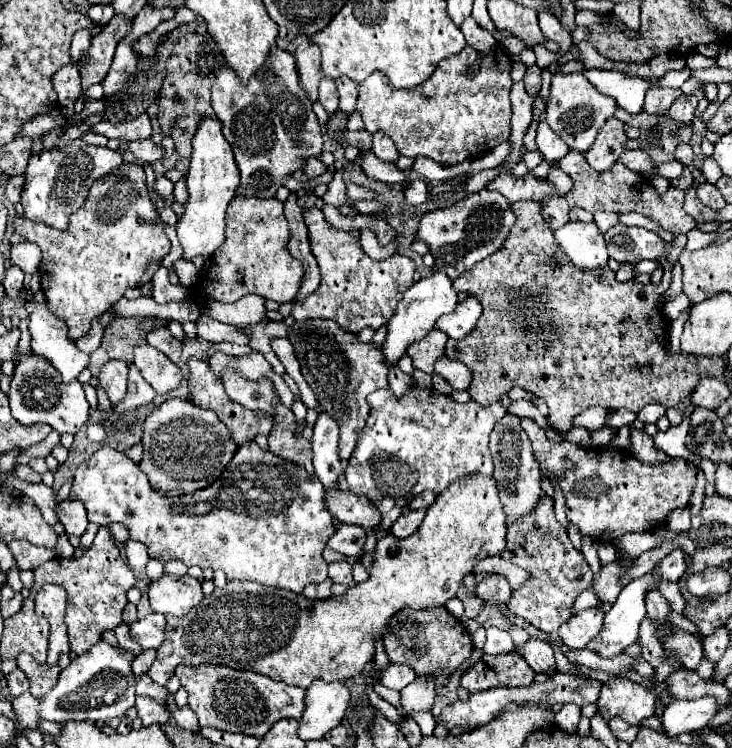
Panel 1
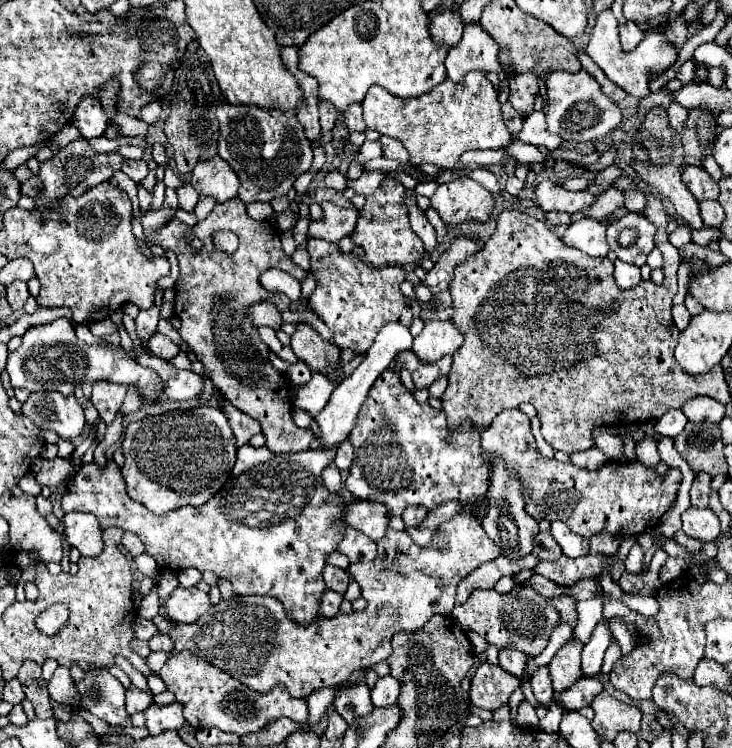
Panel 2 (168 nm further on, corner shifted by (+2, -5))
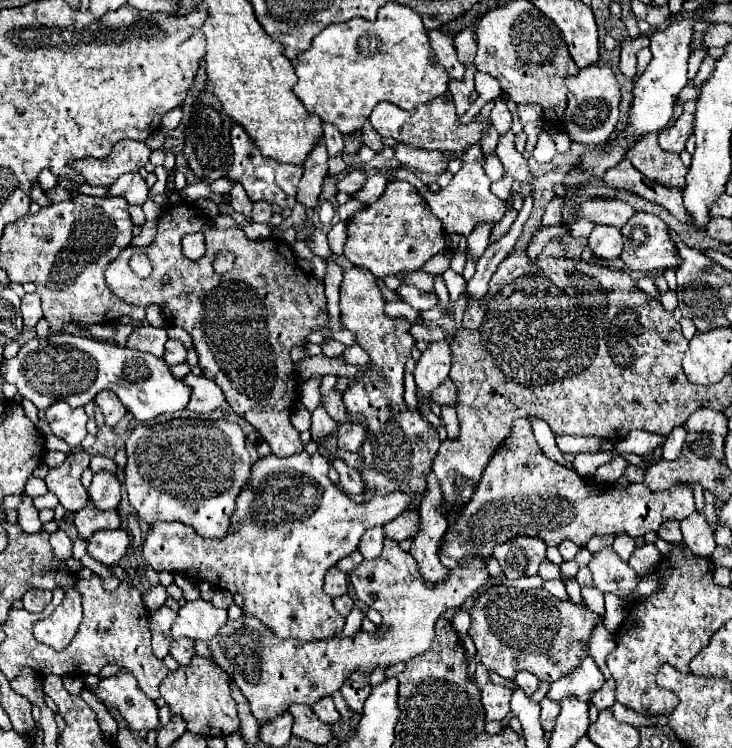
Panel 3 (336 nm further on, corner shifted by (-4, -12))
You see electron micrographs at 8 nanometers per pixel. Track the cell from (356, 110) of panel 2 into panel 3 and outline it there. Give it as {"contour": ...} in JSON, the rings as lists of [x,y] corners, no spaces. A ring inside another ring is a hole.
{"contour":[[[367,120],[365,126],[363,126],[363,144],[369,146],[373,152],[381,152],[383,150],[383,138],[375,132],[375,128],[371,126],[371,122]]]}

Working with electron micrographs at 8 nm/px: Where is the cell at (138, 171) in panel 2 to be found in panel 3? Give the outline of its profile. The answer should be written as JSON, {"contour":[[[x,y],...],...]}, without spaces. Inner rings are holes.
{"contour":[[[123,174],[111,186],[107,196],[121,196],[127,204],[143,204],[147,200],[147,184],[139,174]]]}

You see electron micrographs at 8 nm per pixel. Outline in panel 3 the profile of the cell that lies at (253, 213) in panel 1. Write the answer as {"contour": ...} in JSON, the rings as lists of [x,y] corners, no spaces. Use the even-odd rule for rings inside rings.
{"contour":[[[171,208],[167,213],[161,212],[159,226],[157,226],[157,236],[147,248],[137,248],[137,246],[127,246],[105,270],[105,282],[111,288],[111,292],[127,302],[127,304],[137,304],[137,306],[149,306],[157,304],[161,306],[165,318],[173,326],[185,328],[193,340],[195,340],[195,350],[199,354],[199,366],[203,374],[213,380],[223,392],[231,408],[245,418],[249,424],[257,428],[257,432],[263,436],[263,440],[271,446],[273,454],[277,456],[291,456],[303,452],[303,442],[299,440],[299,432],[293,428],[289,416],[291,410],[295,408],[295,368],[291,364],[289,352],[293,346],[305,346],[307,336],[313,330],[329,328],[329,310],[325,304],[325,286],[321,280],[317,280],[313,274],[303,272],[297,266],[297,258],[293,250],[283,242],[283,240],[247,240],[241,228],[227,228],[219,230],[211,226],[207,218],[195,215],[192,208]],[[194,213],[194,214],[193,214]],[[189,232],[203,232],[205,234],[205,244],[207,252],[201,260],[191,262],[185,256],[181,256],[181,238]],[[219,250],[231,250],[235,252],[235,268],[231,274],[215,274],[213,270],[213,258]],[[135,252],[143,252],[149,256],[153,262],[153,274],[149,278],[139,278],[131,268],[129,268],[129,258]],[[163,278],[169,278],[163,282]]]}

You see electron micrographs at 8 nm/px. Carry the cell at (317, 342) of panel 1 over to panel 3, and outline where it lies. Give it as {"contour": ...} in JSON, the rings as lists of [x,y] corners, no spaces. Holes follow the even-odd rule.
{"contour":[[[341,458],[333,460],[333,468],[335,468],[335,470],[339,472],[339,476],[341,476],[339,486],[343,488],[345,494],[353,496],[353,494],[363,494],[363,492],[365,492],[365,480],[361,478],[361,472],[359,472],[359,470],[347,466]]]}

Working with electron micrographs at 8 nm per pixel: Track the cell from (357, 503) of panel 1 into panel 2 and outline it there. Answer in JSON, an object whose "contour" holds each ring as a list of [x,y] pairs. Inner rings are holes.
{"contour":[[[351,501],[345,505],[345,521],[349,527],[365,533],[369,539],[379,541],[387,533],[387,509],[371,501]]]}

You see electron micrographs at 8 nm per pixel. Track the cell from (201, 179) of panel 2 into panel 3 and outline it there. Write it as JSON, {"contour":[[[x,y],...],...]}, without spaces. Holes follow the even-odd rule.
{"contour":[[[235,182],[233,190],[231,190],[231,206],[235,212],[243,214],[243,216],[251,216],[251,210],[253,210],[253,202],[249,200],[249,196],[245,194],[245,190],[241,188],[241,184]]]}

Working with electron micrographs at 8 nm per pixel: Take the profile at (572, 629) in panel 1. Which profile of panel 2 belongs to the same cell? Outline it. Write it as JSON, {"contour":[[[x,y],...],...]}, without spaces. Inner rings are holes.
{"contour":[[[569,639],[549,663],[555,693],[559,689],[567,689],[567,685],[575,683],[581,677],[581,651],[583,651],[583,643]]]}

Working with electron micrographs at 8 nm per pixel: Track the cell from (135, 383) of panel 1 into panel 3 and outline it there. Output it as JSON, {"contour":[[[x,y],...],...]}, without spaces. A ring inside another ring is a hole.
{"contour":[[[99,472],[93,476],[89,496],[97,510],[113,510],[121,500],[121,484],[111,472]]]}

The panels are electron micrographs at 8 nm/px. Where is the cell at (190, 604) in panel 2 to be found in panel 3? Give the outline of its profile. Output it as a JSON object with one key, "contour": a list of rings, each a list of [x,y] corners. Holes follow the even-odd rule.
{"contour":[[[201,598],[187,602],[173,624],[171,636],[177,638],[193,638],[193,640],[205,640],[209,642],[219,628],[223,628],[227,622],[227,610],[215,608],[211,602],[205,602]]]}

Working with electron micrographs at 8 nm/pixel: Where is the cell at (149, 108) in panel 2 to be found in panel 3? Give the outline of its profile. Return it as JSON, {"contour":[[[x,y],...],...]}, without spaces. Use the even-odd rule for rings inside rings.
{"contour":[[[175,108],[175,110],[167,112],[167,114],[165,114],[165,130],[167,130],[167,132],[175,130],[175,128],[181,124],[181,116],[183,116],[183,110],[181,110],[181,108]]]}

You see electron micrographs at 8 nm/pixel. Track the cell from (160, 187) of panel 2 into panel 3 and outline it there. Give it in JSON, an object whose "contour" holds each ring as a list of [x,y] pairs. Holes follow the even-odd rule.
{"contour":[[[145,223],[141,233],[133,237],[131,244],[138,247],[147,247],[153,241],[157,231],[157,223]]]}

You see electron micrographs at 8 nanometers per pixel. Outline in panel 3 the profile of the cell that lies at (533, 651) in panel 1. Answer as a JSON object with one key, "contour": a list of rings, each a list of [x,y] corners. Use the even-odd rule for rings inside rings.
{"contour":[[[543,698],[541,700],[541,726],[545,732],[551,732],[555,728],[557,716],[559,716],[559,706]]]}

